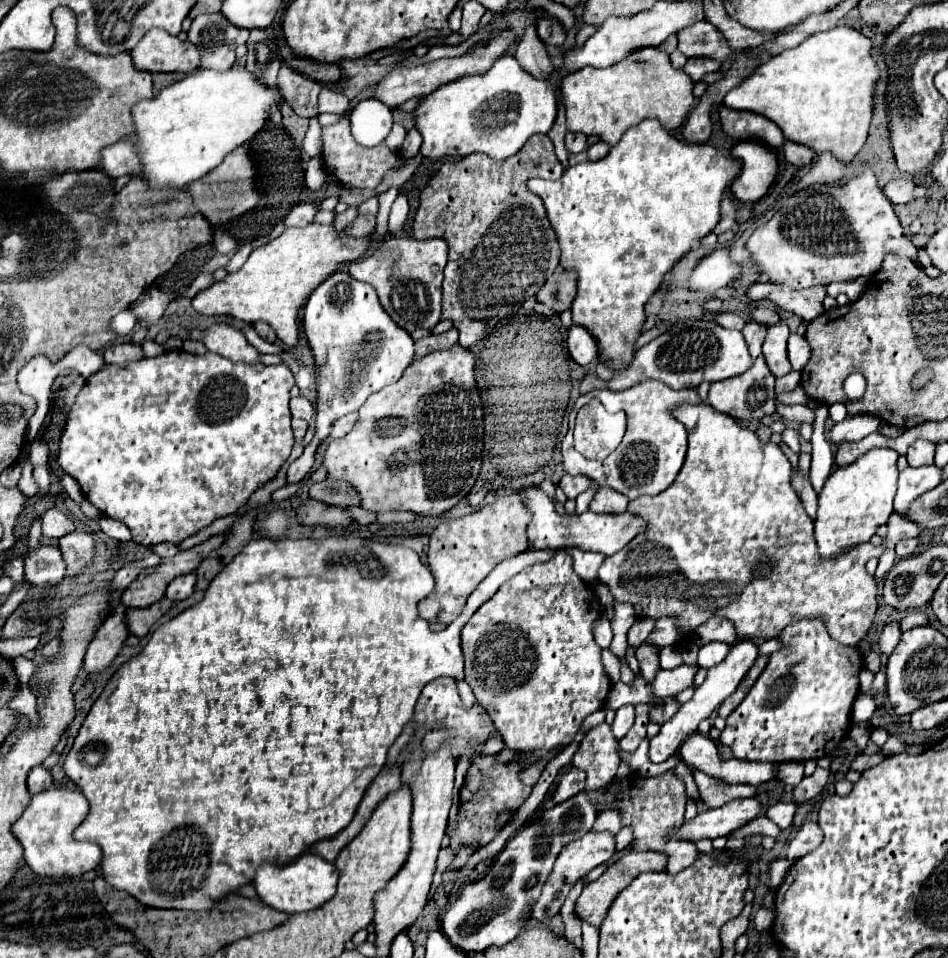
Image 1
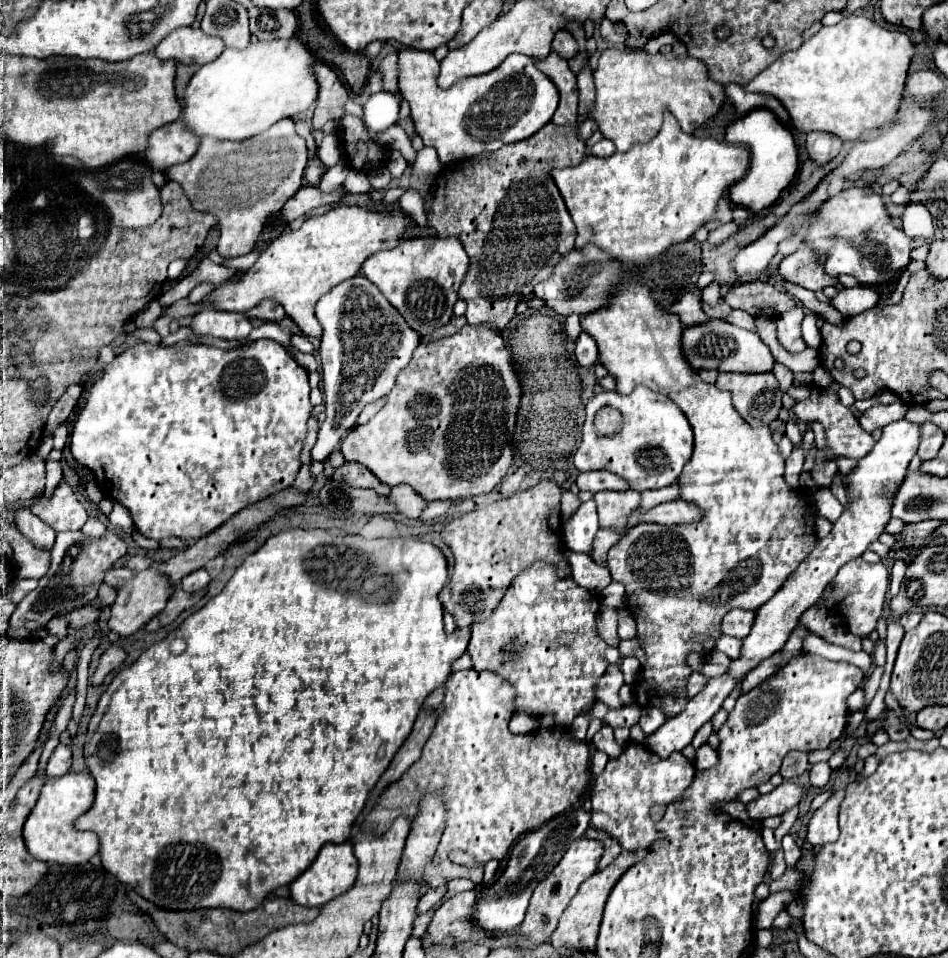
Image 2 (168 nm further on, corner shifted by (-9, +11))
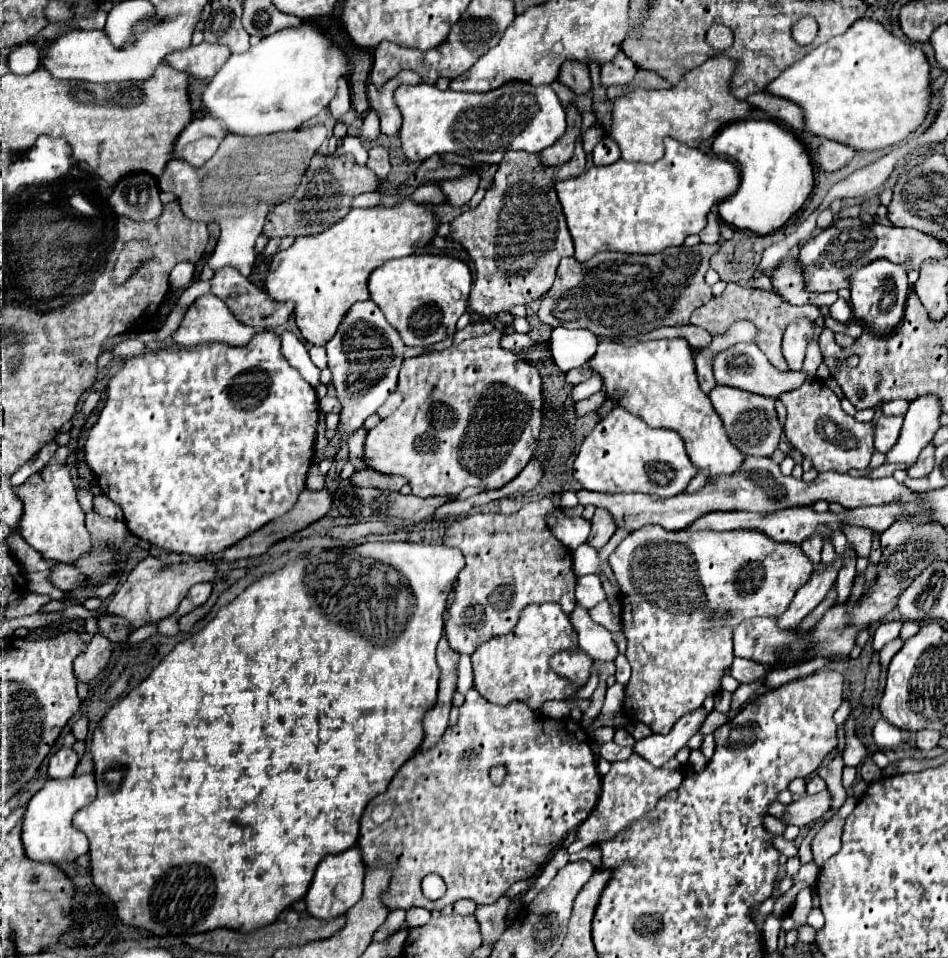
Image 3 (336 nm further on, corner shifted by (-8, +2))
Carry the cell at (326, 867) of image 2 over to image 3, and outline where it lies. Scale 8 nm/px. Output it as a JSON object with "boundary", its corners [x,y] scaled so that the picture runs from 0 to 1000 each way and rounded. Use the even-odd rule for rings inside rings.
{"boundary":[[[377,883],[360,891],[343,894],[334,904],[330,921],[320,937],[324,944],[324,952],[332,958],[343,958],[343,960],[364,954],[383,933],[383,914],[385,914],[385,902],[381,898],[381,889],[377,887]]]}

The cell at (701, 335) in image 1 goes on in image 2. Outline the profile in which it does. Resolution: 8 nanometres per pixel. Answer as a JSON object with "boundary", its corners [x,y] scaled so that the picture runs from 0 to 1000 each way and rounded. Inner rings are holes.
{"boundary":[[[751,333],[743,339],[724,341],[719,350],[719,362],[726,379],[738,385],[755,385],[770,389],[812,389],[816,383],[816,373],[812,364],[804,358],[804,354],[789,343],[774,341],[762,333]]]}

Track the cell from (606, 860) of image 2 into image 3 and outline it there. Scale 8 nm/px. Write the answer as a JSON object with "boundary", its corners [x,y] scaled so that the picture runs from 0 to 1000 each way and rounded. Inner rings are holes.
{"boundary":[[[623,883],[623,885],[617,885],[617,887],[613,887],[609,891],[601,891],[600,894],[602,900],[615,898],[615,896],[621,898],[628,906],[634,906],[634,885],[632,883]]]}

